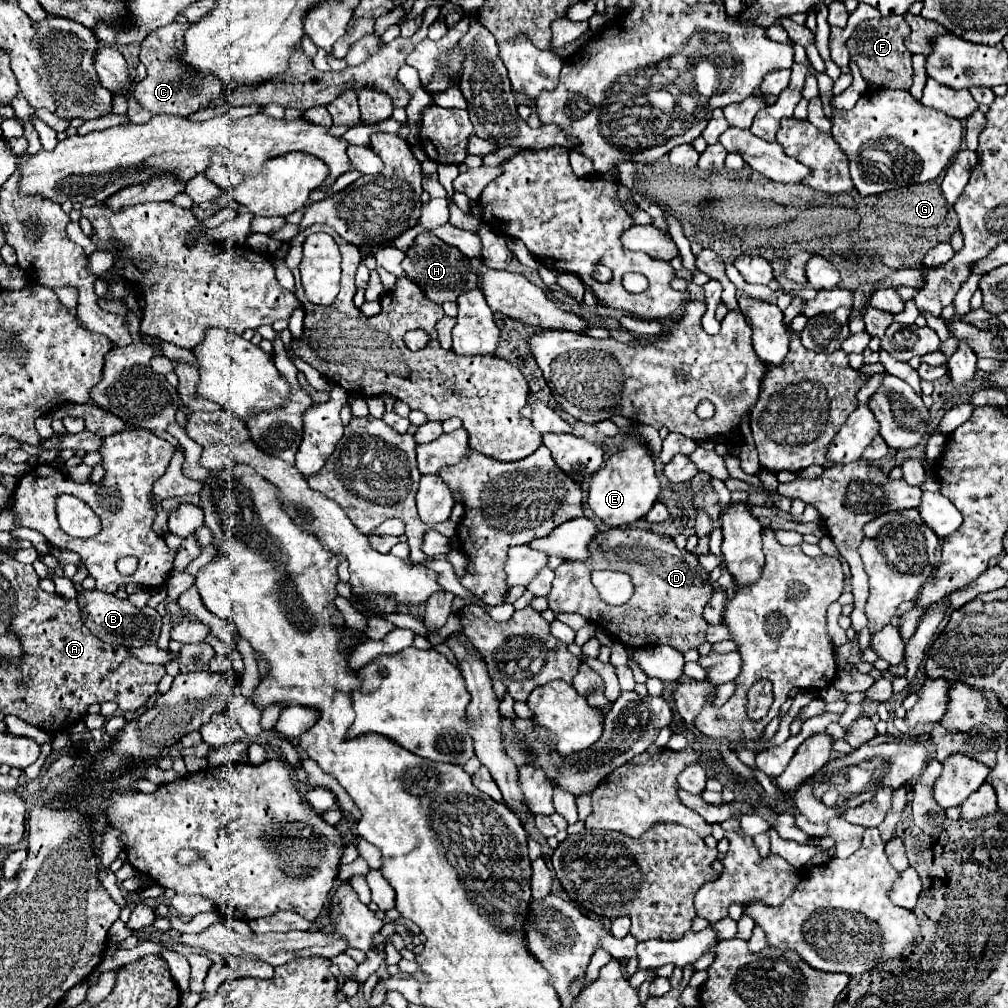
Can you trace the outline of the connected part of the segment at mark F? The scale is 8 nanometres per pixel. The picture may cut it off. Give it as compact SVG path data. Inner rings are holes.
M904 15L868 19L850 35L846 47L850 51L850 59L860 67L860 73L868 87L882 89L904 89L908 91L912 85L912 51L906 51L906 37L910 35L910 25Z

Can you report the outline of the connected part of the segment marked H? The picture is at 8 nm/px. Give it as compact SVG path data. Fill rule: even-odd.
M420 233L414 239L414 245L408 247L406 257L402 261L402 269L406 275L410 275L410 279L414 279L414 283L418 283L418 287L422 287L426 299L442 305L446 301L456 301L458 295L474 289L478 279L474 279L474 275L470 275L470 271L462 271L462 259L466 259L466 257L462 255L462 251L458 247L448 245L442 239L438 239L438 243L442 243L442 247L438 247L436 239L438 239L436 235Z

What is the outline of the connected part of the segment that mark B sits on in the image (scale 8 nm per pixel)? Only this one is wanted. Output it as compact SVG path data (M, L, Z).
M82 591L78 593L78 605L82 609L82 619L86 627L106 643L120 643L124 647L144 647L154 645L160 637L162 617L152 607L134 607L128 599L118 599L116 595L104 591Z

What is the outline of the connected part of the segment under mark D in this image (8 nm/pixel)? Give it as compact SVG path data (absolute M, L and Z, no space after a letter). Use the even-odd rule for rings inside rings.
M616 527L596 535L598 543L592 543L592 561L564 561L556 569L556 579L548 595L550 609L556 613L574 611L588 621L598 623L626 647L638 649L644 645L670 645L680 653L698 649L706 641L706 621L702 609L710 601L714 587L708 583L710 573L700 565L698 557L686 549L678 549L674 539L646 529ZM594 569L622 571L632 577L636 587L628 603L620 607L604 605L596 587L590 583Z

